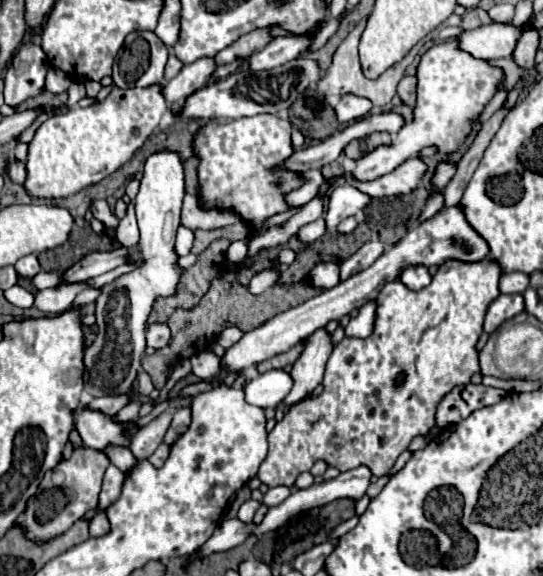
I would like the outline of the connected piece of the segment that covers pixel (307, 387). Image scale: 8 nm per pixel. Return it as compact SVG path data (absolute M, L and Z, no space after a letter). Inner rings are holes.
M326 327L316 329L310 337L306 337L302 341L302 345L304 345L304 349L302 349L298 361L294 361L294 365L290 369L294 387L286 395L286 401L282 401L284 407L296 405L298 401L312 395L312 391L322 383L326 361L334 349L332 335L326 331Z

